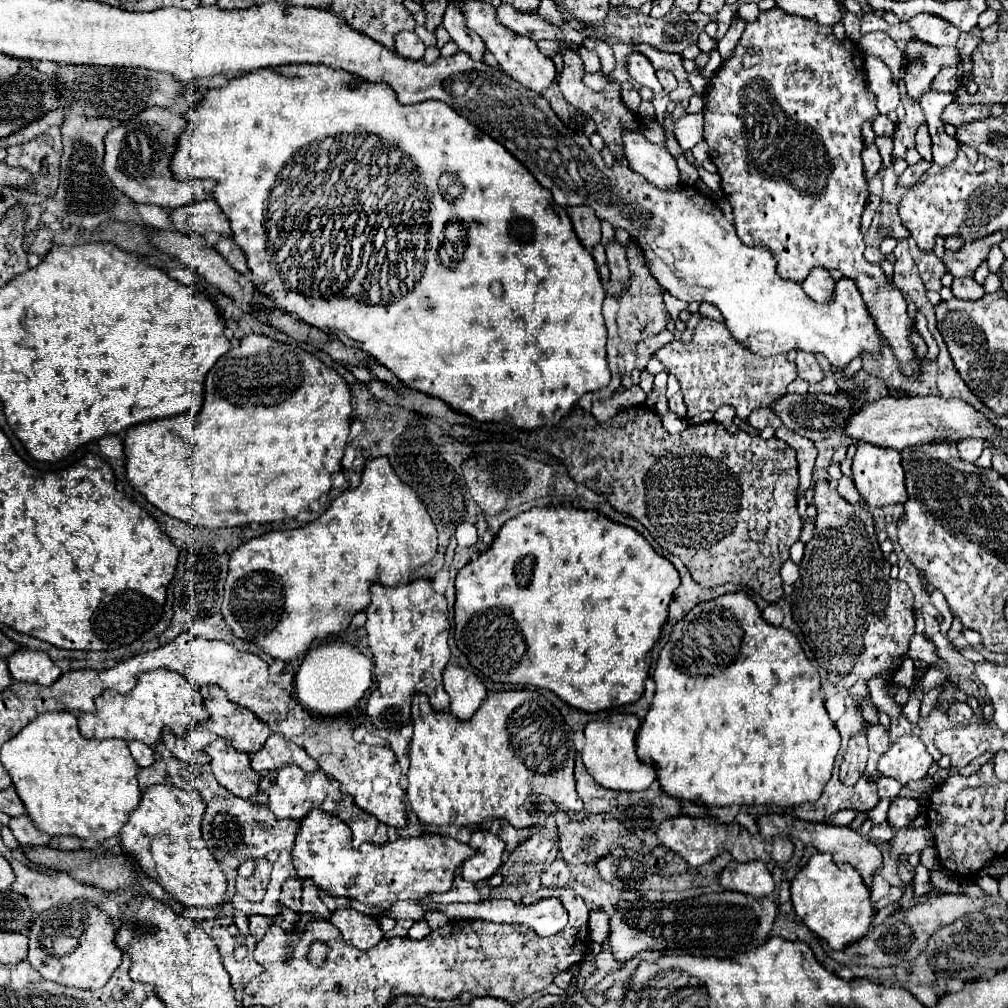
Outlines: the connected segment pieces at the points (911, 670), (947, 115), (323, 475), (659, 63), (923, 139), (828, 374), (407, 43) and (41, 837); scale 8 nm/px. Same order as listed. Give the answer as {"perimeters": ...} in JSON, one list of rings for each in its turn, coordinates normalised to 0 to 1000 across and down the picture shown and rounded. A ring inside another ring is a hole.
{"perimeters":[[[[896,655],[896,659],[892,661],[892,665],[886,669],[886,677],[890,679],[890,681],[898,681],[898,683],[906,683],[908,681],[908,671],[912,671],[912,673],[916,673],[918,671],[918,665],[916,667],[912,667],[910,669],[910,665],[908,665],[908,661],[906,661],[906,655]]],[[[943,101],[943,103],[938,107],[934,119],[936,119],[936,121],[941,121],[941,123],[945,123],[945,125],[949,127],[949,125],[953,125],[953,123],[959,123],[959,121],[965,121],[965,119],[973,119],[975,115],[977,115],[977,117],[983,115],[983,107],[981,107],[981,105],[977,105],[977,107],[971,105],[971,103],[953,105],[953,103]]],[[[247,331],[239,337],[235,345],[225,349],[215,357],[215,361],[205,369],[203,375],[203,399],[197,413],[172,413],[164,417],[152,417],[144,421],[136,421],[124,429],[122,446],[124,446],[124,464],[128,480],[138,486],[154,504],[164,508],[170,514],[176,514],[188,522],[197,524],[225,524],[225,522],[241,522],[247,518],[279,518],[283,514],[293,514],[297,508],[305,506],[311,496],[316,496],[320,490],[328,486],[328,470],[338,466],[338,454],[344,442],[346,423],[348,423],[348,387],[346,381],[328,365],[324,365],[314,353],[301,349],[299,345],[287,345],[287,341],[273,339],[265,333]]],[[[630,42],[630,46],[632,46],[632,52],[636,52],[638,56],[642,56],[652,69],[654,69],[654,67],[662,67],[662,69],[666,69],[666,71],[670,73],[670,77],[672,77],[674,81],[680,81],[680,79],[682,79],[682,71],[680,71],[680,67],[678,67],[678,63],[676,63],[676,56],[674,56],[674,54],[656,52],[656,50],[648,48],[648,46],[632,44],[632,42]]],[[[912,123],[910,133],[908,133],[908,141],[910,141],[910,151],[916,155],[916,159],[924,161],[924,137],[920,131],[920,123]]],[[[811,355],[811,357],[813,357],[813,361],[814,361],[814,365],[816,365],[818,375],[816,375],[814,379],[811,379],[811,381],[805,381],[805,383],[803,383],[803,391],[826,391],[826,393],[838,391],[840,387],[834,387],[832,381],[830,381],[828,375],[826,375],[824,361],[822,361],[818,355]]],[[[396,32],[392,36],[392,52],[404,60],[418,60],[422,54],[422,44],[412,32]]],[[[23,808],[23,810],[17,810],[17,812],[11,812],[9,817],[7,817],[13,825],[13,829],[17,831],[19,839],[47,839],[51,829],[37,823],[31,815],[29,815],[29,810]]]]}

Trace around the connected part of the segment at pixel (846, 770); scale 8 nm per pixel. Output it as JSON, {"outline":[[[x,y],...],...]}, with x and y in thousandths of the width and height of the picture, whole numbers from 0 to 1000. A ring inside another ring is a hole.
{"outline":[[[850,728],[842,734],[840,746],[836,750],[836,758],[832,762],[832,774],[840,780],[850,778],[858,760],[860,760],[860,734],[858,728]]]}

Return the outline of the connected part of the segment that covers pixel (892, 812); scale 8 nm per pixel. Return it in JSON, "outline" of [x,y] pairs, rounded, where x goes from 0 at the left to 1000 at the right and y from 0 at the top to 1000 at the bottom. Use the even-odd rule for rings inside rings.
{"outline":[[[888,792],[884,794],[880,806],[880,817],[886,821],[898,821],[912,808],[912,794],[906,792]]]}

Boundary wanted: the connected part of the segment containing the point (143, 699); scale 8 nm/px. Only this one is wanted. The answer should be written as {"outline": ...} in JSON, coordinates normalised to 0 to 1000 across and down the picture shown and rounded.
{"outline":[[[170,665],[140,669],[136,681],[126,690],[104,686],[95,694],[98,696],[94,708],[78,708],[78,726],[84,732],[120,732],[126,736],[140,734],[148,740],[154,740],[160,732],[162,722],[168,722],[176,730],[184,730],[186,722],[207,712],[207,706],[201,702],[197,681],[189,675],[184,675],[184,671],[178,667]]]}

